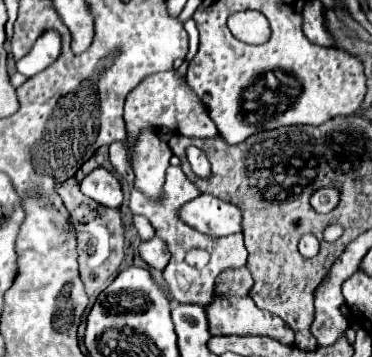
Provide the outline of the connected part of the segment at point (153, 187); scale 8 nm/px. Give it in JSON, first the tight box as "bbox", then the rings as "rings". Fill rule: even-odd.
{"bbox":[130,131,171,199],"rings":[[[145,131],[139,141],[135,141],[133,150],[130,154],[130,162],[134,171],[135,187],[149,195],[151,199],[159,197],[163,181],[165,181],[165,169],[169,167],[171,159],[171,149],[165,141],[157,137],[157,133]],[[145,151],[145,167],[141,167],[141,153]]]}

